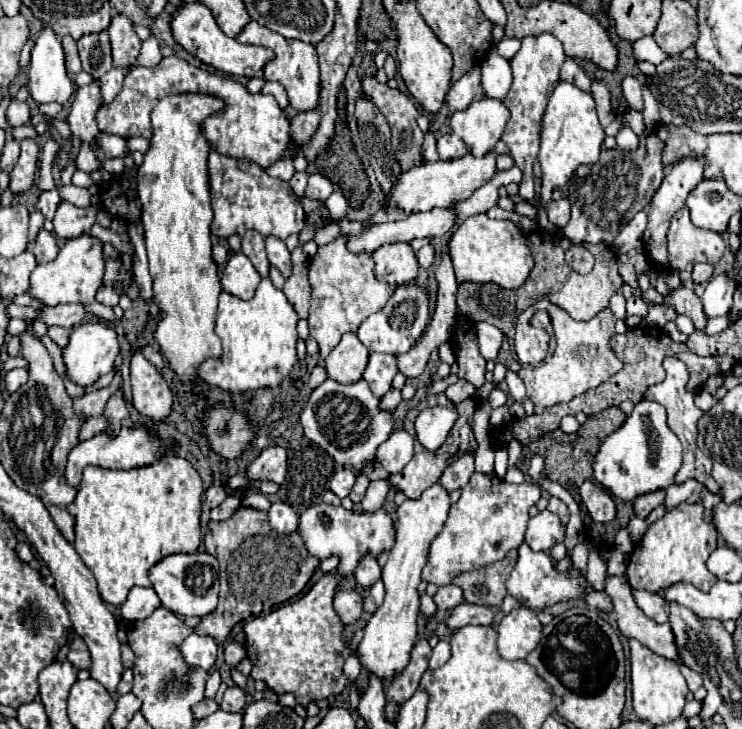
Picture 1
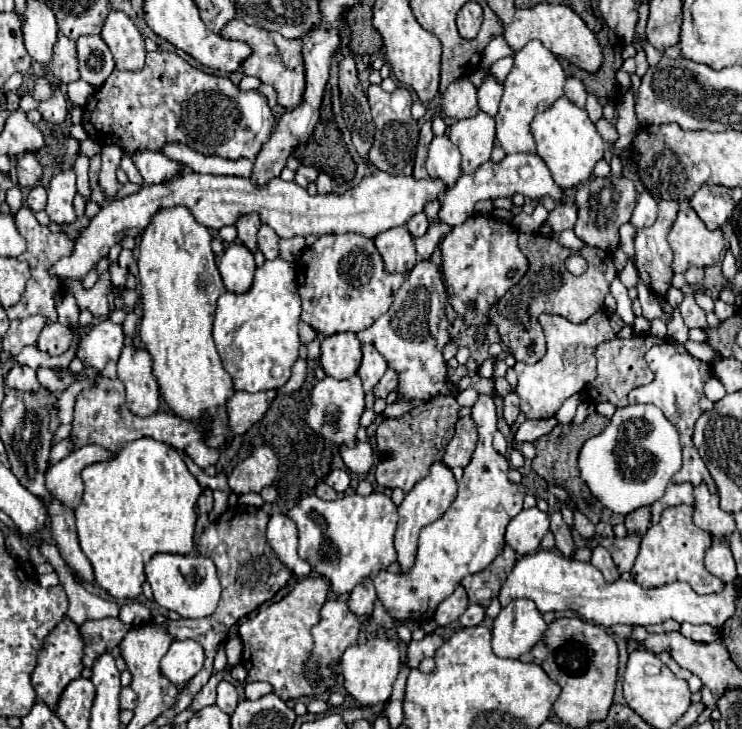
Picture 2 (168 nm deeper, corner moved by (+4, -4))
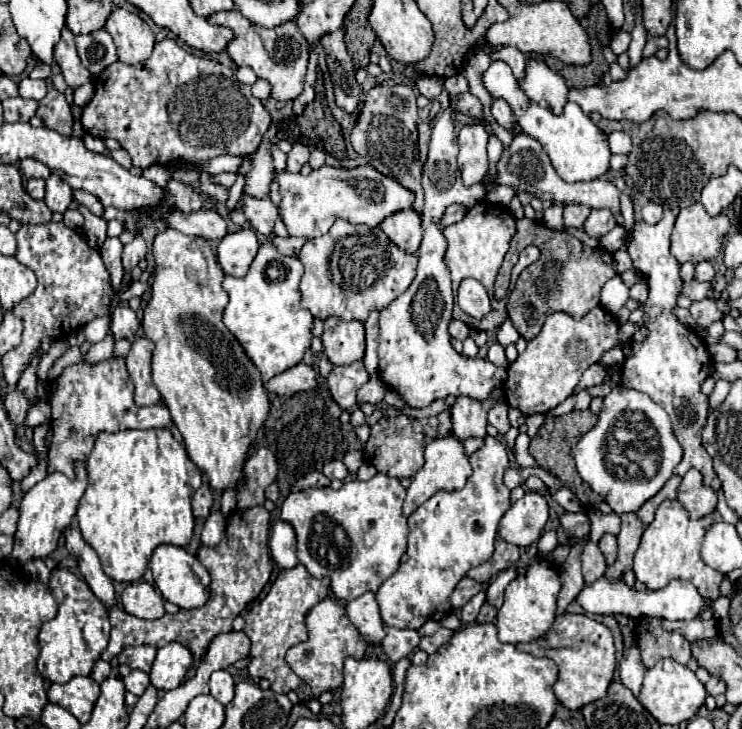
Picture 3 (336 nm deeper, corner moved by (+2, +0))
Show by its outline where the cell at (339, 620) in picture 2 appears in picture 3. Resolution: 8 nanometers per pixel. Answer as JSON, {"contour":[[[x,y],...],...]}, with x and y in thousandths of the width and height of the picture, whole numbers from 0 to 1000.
{"contour":[[[438,820],[430,829],[422,831],[422,837],[411,848],[416,875],[408,883],[400,883],[389,889],[384,897],[384,908],[392,914],[392,919],[419,941],[422,955],[430,955],[433,949],[449,949],[462,941],[462,905],[468,900],[489,903],[492,900],[492,881],[481,861],[470,853],[465,834],[457,829],[457,823]]]}

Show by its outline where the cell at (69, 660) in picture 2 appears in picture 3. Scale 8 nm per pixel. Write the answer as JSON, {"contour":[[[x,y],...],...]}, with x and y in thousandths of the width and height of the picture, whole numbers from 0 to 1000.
{"contour":[[[74,779],[63,798],[66,812],[74,818],[80,837],[77,845],[55,859],[53,886],[55,897],[50,905],[50,919],[66,936],[88,938],[98,927],[120,927],[136,894],[147,881],[147,848],[144,834],[125,818],[120,804],[98,787],[93,779]]]}

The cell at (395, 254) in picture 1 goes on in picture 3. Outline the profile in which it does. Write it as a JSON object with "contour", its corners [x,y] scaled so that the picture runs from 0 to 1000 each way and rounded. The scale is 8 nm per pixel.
{"contour":[[[557,285],[532,291],[530,296],[522,296],[511,313],[546,346],[562,346],[570,316],[567,316],[567,294]]]}

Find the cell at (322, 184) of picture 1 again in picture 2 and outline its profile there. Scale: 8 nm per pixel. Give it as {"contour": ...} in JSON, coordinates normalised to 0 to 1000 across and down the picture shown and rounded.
{"contour":[[[403,228],[403,233],[398,236],[398,250],[406,255],[406,258],[414,258],[419,250],[427,247],[427,233],[419,230],[419,228]]]}

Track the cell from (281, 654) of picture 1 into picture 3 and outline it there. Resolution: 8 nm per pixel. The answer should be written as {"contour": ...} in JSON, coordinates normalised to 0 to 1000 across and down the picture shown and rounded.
{"contour":[[[400,774],[392,782],[381,782],[373,796],[365,801],[363,812],[349,823],[344,834],[330,840],[330,870],[338,875],[338,908],[336,908],[336,925],[338,930],[360,930],[365,936],[368,949],[387,952],[389,947],[398,947],[406,960],[419,957],[416,941],[387,914],[384,894],[414,878],[414,861],[411,861],[411,845],[416,837],[443,818],[443,793],[422,793],[408,774]]]}

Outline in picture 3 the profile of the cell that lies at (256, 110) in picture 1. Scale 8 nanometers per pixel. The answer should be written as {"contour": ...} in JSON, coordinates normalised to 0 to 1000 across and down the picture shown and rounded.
{"contour":[[[236,55],[209,58],[206,74],[190,88],[155,85],[128,107],[128,132],[112,148],[112,176],[131,189],[158,192],[177,214],[179,228],[201,230],[206,225],[279,225],[298,211],[341,211],[365,170],[354,143],[338,129],[336,118],[317,107],[317,99],[279,77],[263,77],[247,69]]]}

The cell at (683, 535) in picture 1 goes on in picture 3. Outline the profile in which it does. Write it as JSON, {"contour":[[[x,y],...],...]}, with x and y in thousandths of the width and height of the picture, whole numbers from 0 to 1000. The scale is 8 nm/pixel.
{"contour":[[[894,686],[883,702],[883,713],[869,724],[861,754],[856,757],[856,774],[853,774],[856,793],[867,798],[875,809],[891,809],[904,796],[926,796],[939,807],[939,812],[945,812],[947,820],[966,823],[974,787],[956,779],[942,763],[950,727],[966,713],[966,708],[969,702],[964,700],[956,708],[947,708],[945,713],[934,716],[912,686]]]}

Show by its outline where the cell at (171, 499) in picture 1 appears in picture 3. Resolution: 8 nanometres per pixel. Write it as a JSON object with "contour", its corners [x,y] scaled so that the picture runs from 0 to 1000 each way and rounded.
{"contour":[[[225,587],[206,590],[160,590],[155,595],[136,593],[128,598],[125,620],[117,628],[120,667],[104,694],[104,716],[112,741],[131,757],[139,785],[158,798],[185,798],[198,782],[198,771],[214,746],[252,749],[260,735],[263,711],[257,683],[274,661],[271,645],[255,631],[244,606]]]}

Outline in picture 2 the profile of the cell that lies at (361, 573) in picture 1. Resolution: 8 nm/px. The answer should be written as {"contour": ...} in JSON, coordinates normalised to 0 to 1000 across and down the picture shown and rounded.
{"contour":[[[495,793],[489,798],[484,798],[476,812],[470,815],[470,834],[476,842],[481,845],[497,845],[503,837],[503,826],[505,826],[508,815],[505,815],[505,804],[503,796]]]}

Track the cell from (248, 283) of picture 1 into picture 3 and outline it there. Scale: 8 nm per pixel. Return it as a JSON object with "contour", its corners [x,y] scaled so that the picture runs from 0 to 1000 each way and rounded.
{"contour":[[[333,310],[298,326],[292,340],[292,357],[303,376],[330,379],[346,343],[349,343],[346,318],[341,318],[341,313]]]}

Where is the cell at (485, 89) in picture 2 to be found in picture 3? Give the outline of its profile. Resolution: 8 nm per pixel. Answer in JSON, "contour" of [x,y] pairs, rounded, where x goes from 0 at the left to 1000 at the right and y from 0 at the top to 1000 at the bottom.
{"contour":[[[670,134],[664,140],[664,145],[662,145],[662,156],[664,156],[664,162],[667,162],[667,167],[673,173],[678,173],[686,181],[694,178],[694,159],[691,159],[691,154],[689,154],[689,148],[686,148],[686,143],[681,137]]]}

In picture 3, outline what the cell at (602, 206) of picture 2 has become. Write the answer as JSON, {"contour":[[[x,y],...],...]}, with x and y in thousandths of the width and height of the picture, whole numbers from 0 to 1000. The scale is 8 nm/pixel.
{"contour":[[[799,288],[788,305],[788,318],[796,324],[815,324],[829,310],[829,299],[821,288]]]}

